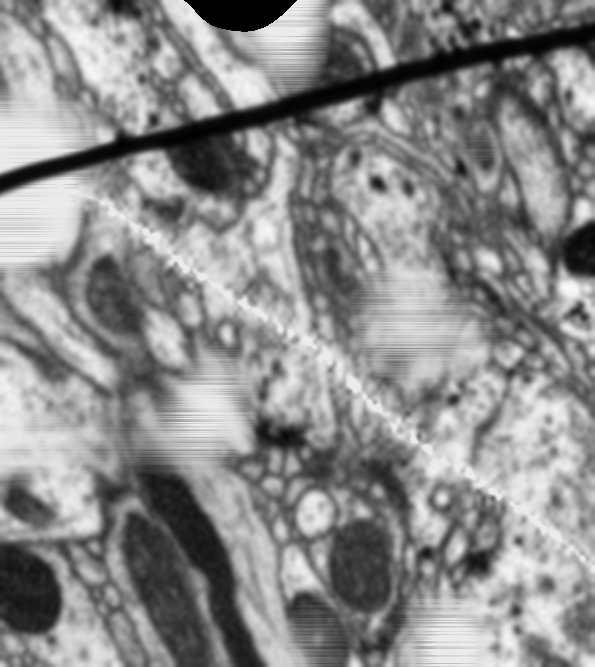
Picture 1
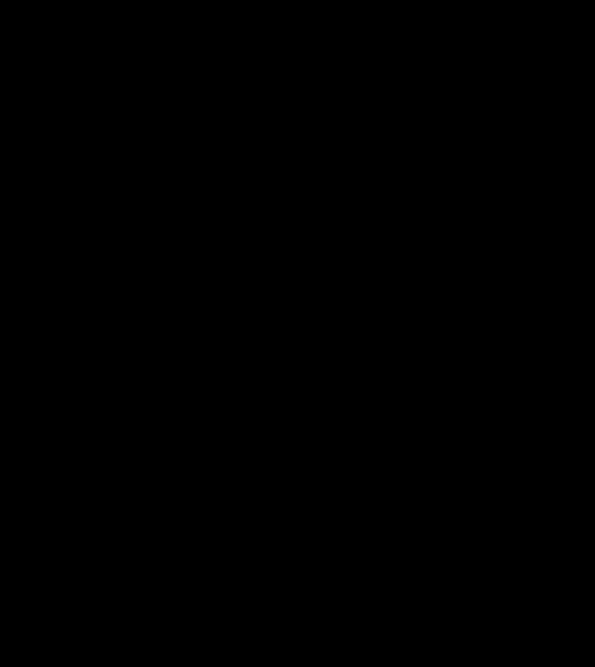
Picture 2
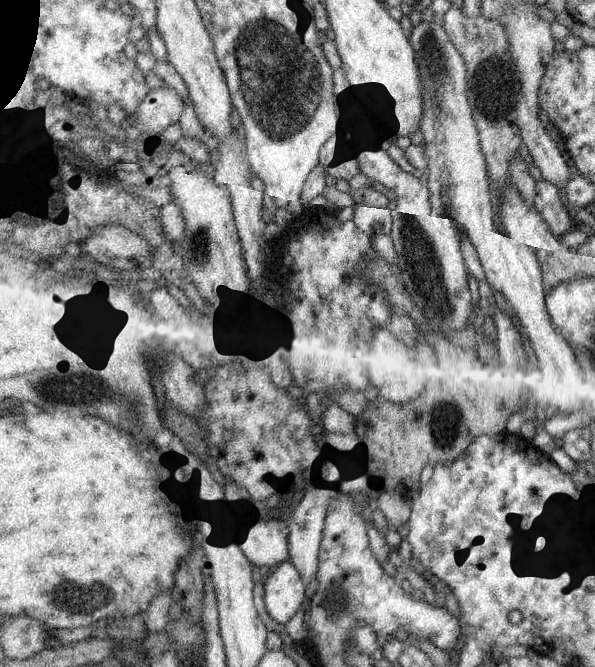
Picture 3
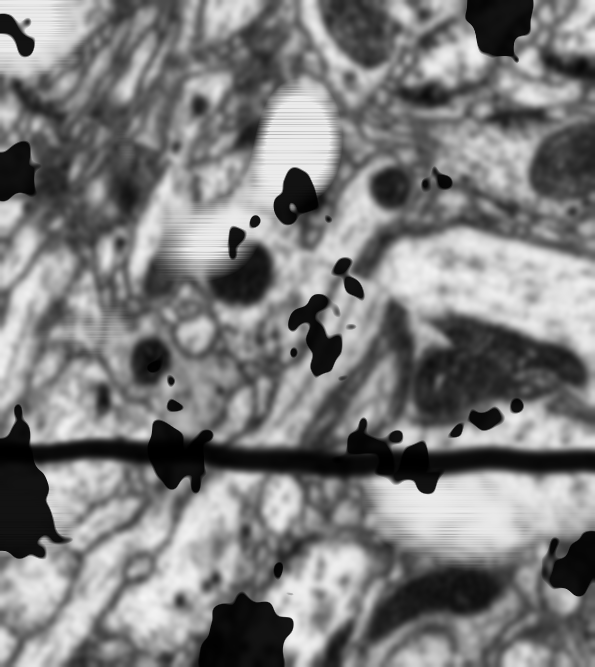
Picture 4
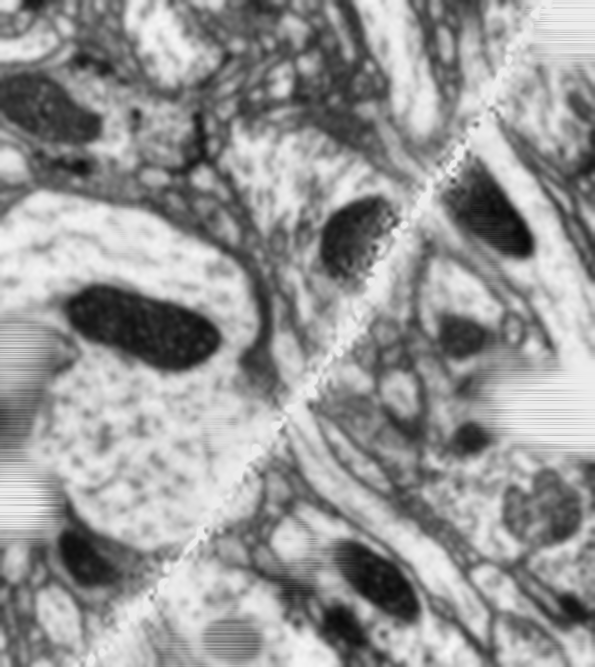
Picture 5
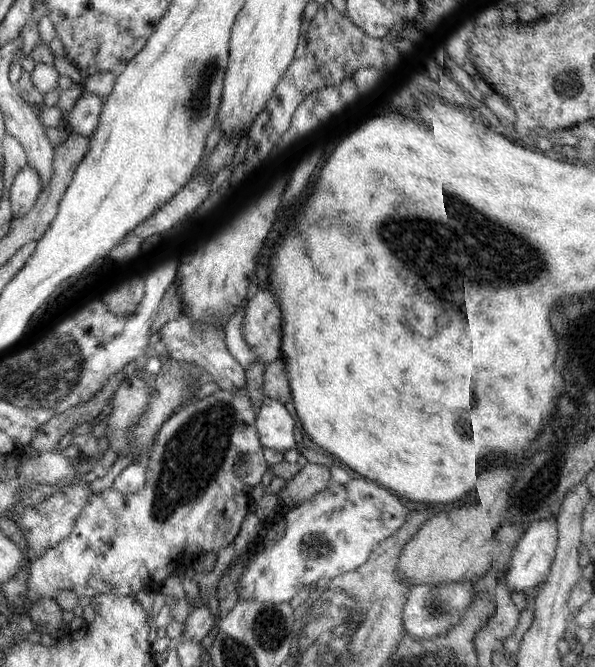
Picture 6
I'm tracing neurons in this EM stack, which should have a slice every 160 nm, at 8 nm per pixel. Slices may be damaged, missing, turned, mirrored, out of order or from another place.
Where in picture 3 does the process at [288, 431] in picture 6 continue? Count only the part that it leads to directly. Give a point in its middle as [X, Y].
[284, 592]

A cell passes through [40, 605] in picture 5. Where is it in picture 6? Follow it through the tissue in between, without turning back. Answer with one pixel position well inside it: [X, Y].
[531, 562]

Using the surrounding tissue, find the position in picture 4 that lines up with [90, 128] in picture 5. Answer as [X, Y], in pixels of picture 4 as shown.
[525, 175]

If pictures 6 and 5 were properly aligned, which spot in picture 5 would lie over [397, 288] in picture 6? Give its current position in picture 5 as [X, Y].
[213, 370]

